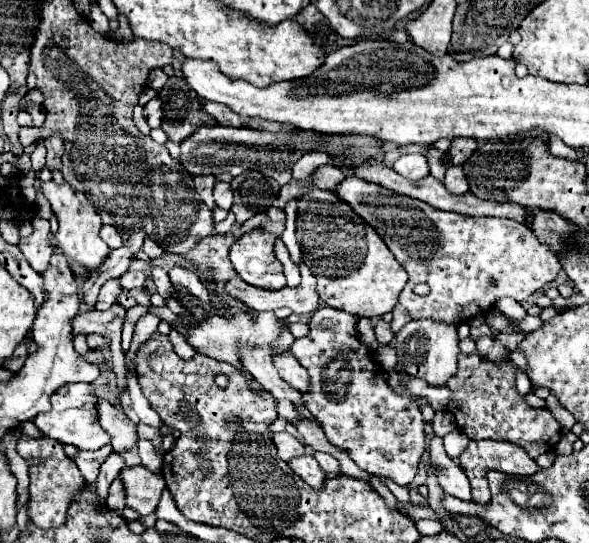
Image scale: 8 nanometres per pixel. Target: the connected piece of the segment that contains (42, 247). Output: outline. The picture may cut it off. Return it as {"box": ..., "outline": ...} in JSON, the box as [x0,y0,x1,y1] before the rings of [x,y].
{"box":[18,217,54,273],"outline":[[[34,217],[32,219],[32,227],[34,227],[34,231],[28,237],[24,237],[18,247],[24,253],[24,257],[28,259],[28,263],[32,265],[32,269],[36,273],[42,273],[48,267],[50,255],[54,253],[54,247],[48,241],[50,223],[46,219]]]}

